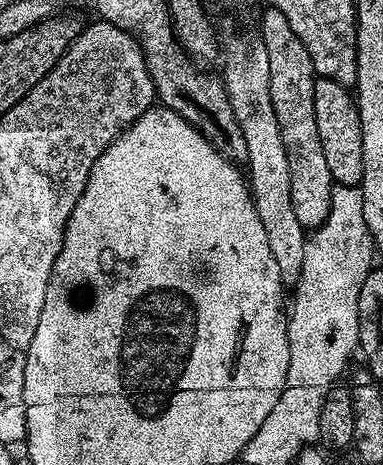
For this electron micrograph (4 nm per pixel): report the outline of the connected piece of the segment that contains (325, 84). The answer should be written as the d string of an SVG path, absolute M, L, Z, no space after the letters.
M315 78L314 104L316 105L316 129L320 129L320 145L328 160L328 173L332 173L339 187L356 187L364 173L364 137L360 129L360 113L351 88L340 81Z

